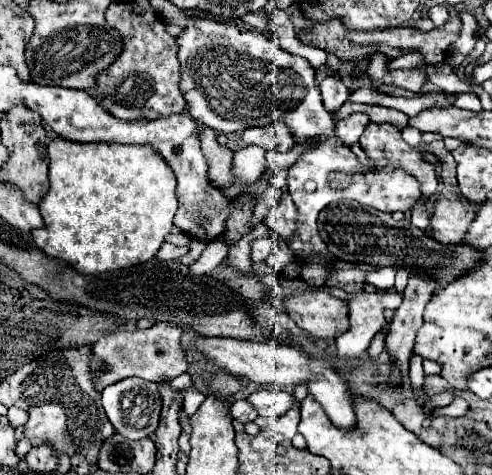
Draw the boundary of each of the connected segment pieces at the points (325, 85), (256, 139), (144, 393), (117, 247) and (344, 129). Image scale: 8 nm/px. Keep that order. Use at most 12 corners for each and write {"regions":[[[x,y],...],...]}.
{"regions":[[[328,73],[320,81],[324,107],[334,113],[348,99],[340,75]],[[284,123],[246,129],[246,145],[286,153],[294,145]],[[126,377],[102,391],[116,433],[150,437],[160,421],[158,385]],[[48,145],[36,245],[86,275],[152,259],[176,179],[148,145]],[[352,113],[336,123],[336,137],[352,147],[358,143],[368,115]]]}

